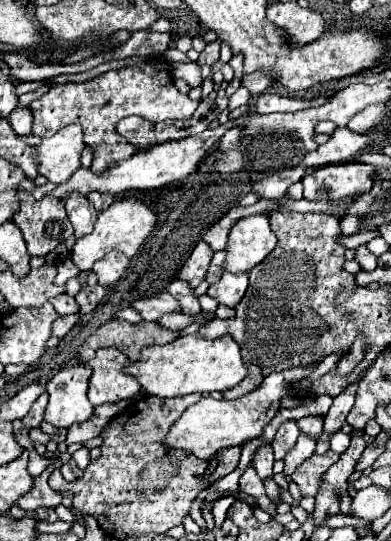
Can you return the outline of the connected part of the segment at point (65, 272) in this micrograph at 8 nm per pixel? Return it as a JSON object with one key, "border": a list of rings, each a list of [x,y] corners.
{"border":[[[68,260],[66,262],[60,262],[56,268],[58,268],[58,274],[56,274],[56,284],[58,286],[64,286],[72,276],[78,276],[80,274],[80,270],[72,262],[68,262]]]}

